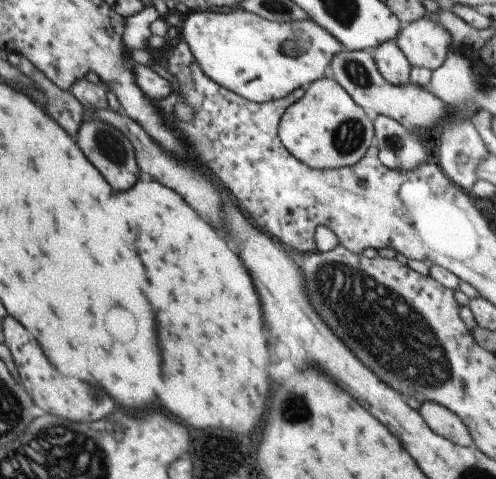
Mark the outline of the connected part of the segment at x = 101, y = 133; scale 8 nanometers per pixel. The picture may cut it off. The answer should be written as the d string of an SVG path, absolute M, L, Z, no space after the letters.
M98 118L83 120L78 132L78 146L84 150L86 158L90 156L90 162L104 174L114 190L130 190L138 182L138 176L142 176L132 142L108 122L102 122Z

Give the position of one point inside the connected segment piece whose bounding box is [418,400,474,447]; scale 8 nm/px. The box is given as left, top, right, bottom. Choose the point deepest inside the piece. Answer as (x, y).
(442, 421)

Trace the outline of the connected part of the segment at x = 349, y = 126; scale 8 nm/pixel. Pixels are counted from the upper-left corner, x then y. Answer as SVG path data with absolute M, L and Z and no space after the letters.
M327 77L307 86L304 96L286 109L280 119L278 136L296 160L320 170L354 166L375 143L372 115L356 104L336 80Z

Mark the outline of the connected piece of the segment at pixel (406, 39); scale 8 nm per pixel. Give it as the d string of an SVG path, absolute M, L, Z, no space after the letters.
M423 18L402 27L395 38L411 66L436 70L454 48L452 34L438 22Z

